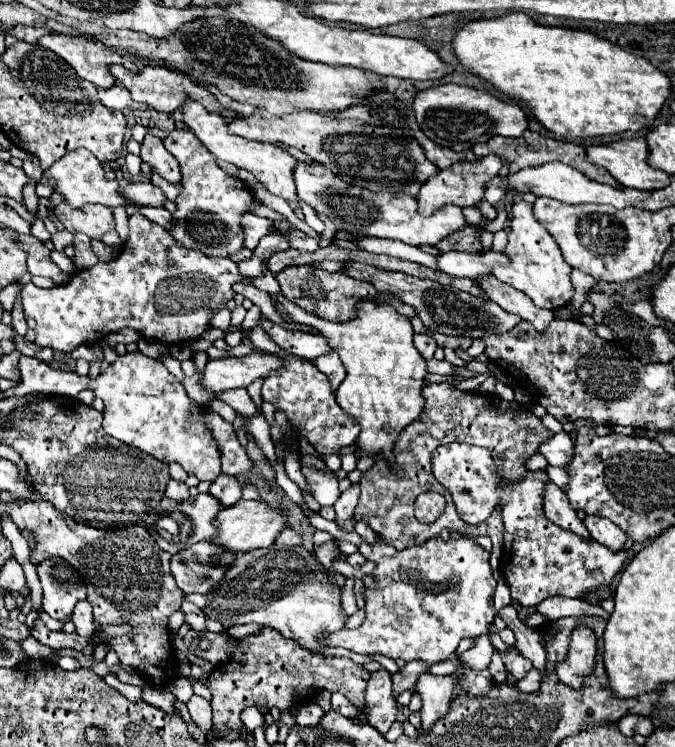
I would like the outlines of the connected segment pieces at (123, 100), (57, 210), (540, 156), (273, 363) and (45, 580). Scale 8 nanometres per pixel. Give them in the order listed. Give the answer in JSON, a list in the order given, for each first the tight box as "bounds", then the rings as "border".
[{"bounds":[98,83,146,111],"border":[[[120,83],[108,87],[108,89],[98,89],[98,97],[100,101],[110,107],[110,109],[116,109],[116,111],[122,111],[126,107],[132,107],[132,109],[146,109],[146,105],[140,105],[140,103],[134,103],[128,89]]]},{"bounds":[52,203,114,239],"border":[[[60,203],[52,209],[52,215],[68,229],[70,233],[84,233],[90,239],[102,239],[104,233],[114,229],[112,209],[100,203],[84,205],[82,209],[72,209],[66,203]]]},{"bounds":[472,131,620,189],"border":[[[526,131],[526,135],[522,137],[494,137],[492,141],[484,143],[484,145],[474,145],[472,147],[474,155],[480,159],[480,157],[486,157],[488,153],[494,153],[498,157],[504,157],[510,161],[510,173],[516,173],[524,167],[536,167],[536,165],[544,165],[544,163],[550,163],[550,161],[564,161],[568,163],[570,167],[582,171],[584,175],[588,175],[590,179],[594,181],[600,181],[600,183],[608,183],[612,187],[618,187],[620,189],[620,183],[614,181],[614,177],[610,173],[606,173],[602,167],[596,167],[592,163],[586,161],[586,153],[584,153],[584,147],[580,145],[574,145],[574,143],[566,143],[566,141],[556,141],[552,137],[544,137],[540,133],[532,133],[532,131]]]},{"bounds":[204,349,284,391],"border":[[[252,349],[246,357],[210,359],[204,371],[206,391],[226,391],[236,387],[248,387],[256,379],[264,379],[282,369],[284,361],[278,355],[258,353]]]},{"bounds":[36,557,86,621],"border":[[[59,557],[45,559],[36,566],[43,590],[42,609],[52,619],[66,621],[76,603],[86,599],[86,581]]]}]

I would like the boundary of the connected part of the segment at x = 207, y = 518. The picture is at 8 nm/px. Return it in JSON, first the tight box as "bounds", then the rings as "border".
{"bounds":[160,493,220,545],"border":[[[198,493],[194,499],[188,501],[172,501],[164,497],[160,505],[168,505],[170,511],[180,511],[192,521],[192,533],[186,541],[186,545],[194,545],[200,541],[208,541],[216,537],[216,513],[220,513],[220,501],[212,497],[210,493]]]}

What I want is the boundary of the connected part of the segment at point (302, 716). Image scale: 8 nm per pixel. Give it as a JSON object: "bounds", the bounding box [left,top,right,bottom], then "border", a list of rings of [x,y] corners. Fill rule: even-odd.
{"bounds":[296,701,324,727],"border":[[[308,701],[308,703],[304,703],[304,705],[298,709],[296,723],[302,725],[302,727],[314,727],[314,725],[318,725],[318,721],[320,721],[322,715],[324,715],[322,707],[320,707],[318,703],[314,703],[314,701]]]}

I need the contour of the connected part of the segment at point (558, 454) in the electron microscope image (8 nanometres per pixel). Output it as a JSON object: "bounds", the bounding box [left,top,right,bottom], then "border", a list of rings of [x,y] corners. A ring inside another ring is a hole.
{"bounds":[538,433,574,467],"border":[[[556,433],[550,441],[540,445],[538,453],[542,453],[550,465],[564,467],[564,465],[568,465],[568,461],[572,461],[574,441],[568,433]]]}

